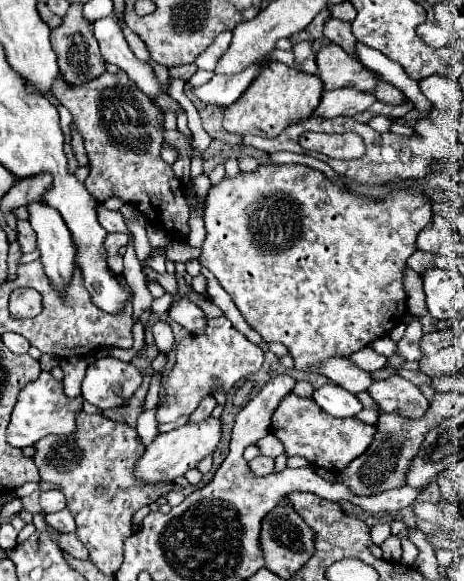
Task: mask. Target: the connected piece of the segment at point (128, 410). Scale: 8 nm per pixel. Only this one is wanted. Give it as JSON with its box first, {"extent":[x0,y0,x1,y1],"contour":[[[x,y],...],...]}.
{"extent":[102,378,150,428],"contour":[[[144,378],[142,386],[136,390],[136,394],[132,396],[132,400],[130,400],[128,406],[114,408],[114,410],[106,410],[106,412],[102,412],[102,414],[104,414],[108,420],[124,422],[124,424],[130,424],[132,428],[136,428],[136,420],[138,420],[138,416],[142,414],[142,406],[144,406],[144,400],[146,400],[148,386],[150,386],[150,378]]]}

